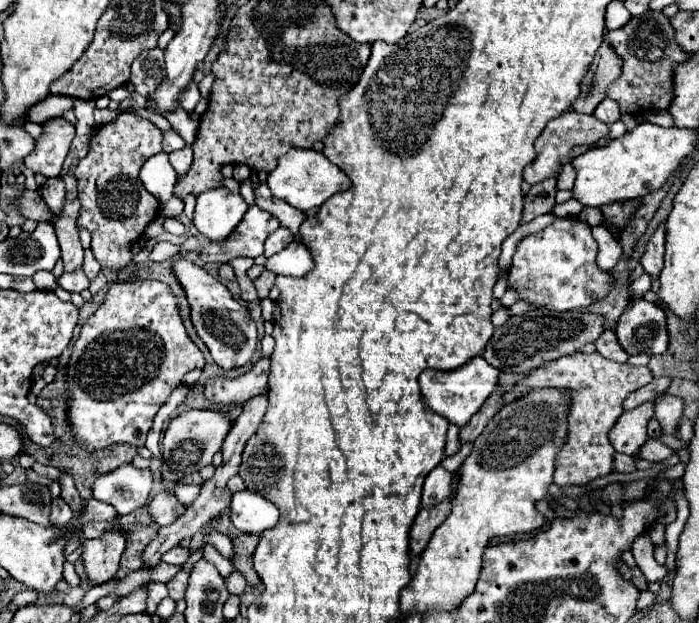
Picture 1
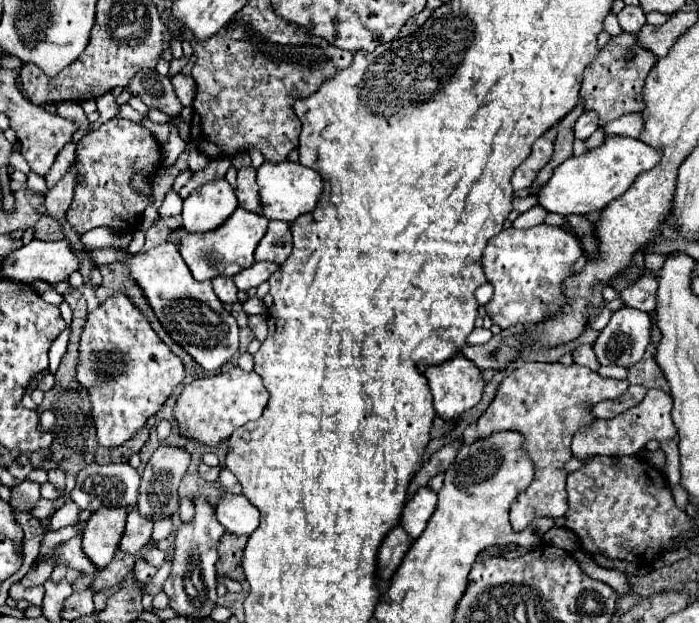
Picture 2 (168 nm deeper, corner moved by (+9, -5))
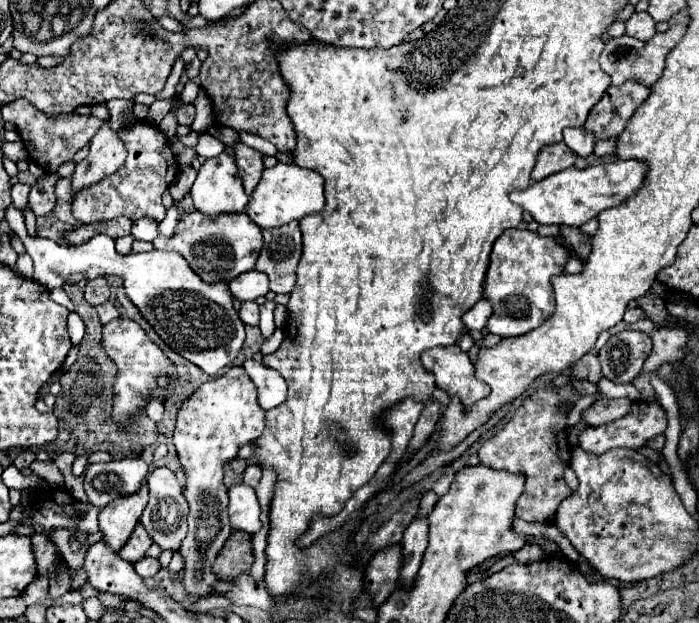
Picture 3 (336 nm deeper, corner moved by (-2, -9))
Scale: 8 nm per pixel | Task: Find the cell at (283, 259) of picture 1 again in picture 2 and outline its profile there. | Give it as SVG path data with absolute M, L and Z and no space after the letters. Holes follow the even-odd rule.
M256 262L252 264L250 268L246 268L244 272L238 272L234 276L234 284L238 290L250 290L250 288L256 288L260 286L262 282L266 282L272 272L276 272L278 264L270 264L270 262Z

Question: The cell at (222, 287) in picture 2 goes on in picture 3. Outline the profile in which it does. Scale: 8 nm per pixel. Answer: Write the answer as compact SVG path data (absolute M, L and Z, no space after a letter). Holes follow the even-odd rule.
M241 302L241 310L239 310L239 316L243 320L243 324L249 324L249 326L257 326L259 324L259 304L257 302Z

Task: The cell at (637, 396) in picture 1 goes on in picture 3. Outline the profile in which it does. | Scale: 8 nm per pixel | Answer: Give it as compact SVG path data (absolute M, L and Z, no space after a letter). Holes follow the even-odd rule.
M603 398L597 400L595 404L591 404L585 412L583 412L583 420L587 420L587 424L591 426L603 426L609 424L617 418L623 418L629 408L631 408L631 398Z

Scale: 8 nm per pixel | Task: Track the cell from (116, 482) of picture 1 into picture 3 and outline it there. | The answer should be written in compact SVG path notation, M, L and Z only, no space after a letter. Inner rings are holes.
M141 458L91 464L85 472L85 494L95 508L105 508L115 498L135 494L147 480L149 466Z

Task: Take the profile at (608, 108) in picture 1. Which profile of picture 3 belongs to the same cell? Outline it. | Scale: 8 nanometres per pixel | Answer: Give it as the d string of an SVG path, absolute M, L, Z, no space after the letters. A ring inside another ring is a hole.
M565 128L565 132L563 132L563 142L573 150L573 152L577 152L579 156L589 156L591 152L593 152L593 148L595 148L595 142L597 142L597 138L595 138L595 134L591 132L591 130L587 130L587 128Z

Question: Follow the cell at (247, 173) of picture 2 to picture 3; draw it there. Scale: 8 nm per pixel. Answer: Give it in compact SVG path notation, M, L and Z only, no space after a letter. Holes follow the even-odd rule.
M243 142L235 144L235 162L239 168L239 174L243 178L243 186L245 186L245 194L251 196L251 192L255 190L255 186L261 180L261 172L263 172L263 162L261 162L261 154L251 150L249 146L245 146Z

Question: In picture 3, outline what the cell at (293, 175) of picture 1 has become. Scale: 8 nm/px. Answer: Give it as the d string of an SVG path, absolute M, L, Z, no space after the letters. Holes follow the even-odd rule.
M277 162L277 166L263 170L263 178L255 188L245 212L261 228L283 226L283 224L289 224L291 220L301 220L307 214L319 214L325 206L323 182L325 180L313 170L301 168L297 164Z

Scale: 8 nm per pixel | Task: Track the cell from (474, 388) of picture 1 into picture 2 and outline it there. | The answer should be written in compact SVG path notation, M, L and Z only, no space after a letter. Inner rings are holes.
M462 354L452 356L452 360L446 360L444 364L436 364L436 366L418 366L420 372L426 376L432 396L434 396L434 408L436 414L442 420L452 420L462 416L466 410L474 408L480 398L482 398L482 388L484 388L484 380L480 376L480 370L476 368L476 364L472 364L468 358L464 358Z

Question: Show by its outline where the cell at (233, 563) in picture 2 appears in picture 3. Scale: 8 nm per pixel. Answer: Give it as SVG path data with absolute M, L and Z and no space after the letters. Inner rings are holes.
M233 532L227 546L223 546L223 552L219 552L215 560L215 572L221 580L235 580L243 572L247 572L253 566L253 546L251 536L245 532Z

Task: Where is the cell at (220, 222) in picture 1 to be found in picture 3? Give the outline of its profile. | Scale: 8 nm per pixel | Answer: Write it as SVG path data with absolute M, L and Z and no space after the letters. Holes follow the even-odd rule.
M225 152L209 158L191 188L191 198L195 208L207 218L217 218L221 214L245 212L249 202L235 160Z

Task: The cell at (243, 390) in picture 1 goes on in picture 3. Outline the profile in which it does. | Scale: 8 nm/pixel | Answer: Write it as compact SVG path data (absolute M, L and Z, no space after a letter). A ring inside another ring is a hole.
M233 366L225 376L219 376L215 380L209 380L205 384L201 384L181 406L179 414L177 414L177 428L173 434L173 444L177 448L179 460L185 468L185 476L187 476L187 486L183 490L187 502L189 502L189 534L183 540L179 554L185 558L185 574L183 574L183 586L187 590L187 594L191 596L211 596L213 594L213 584L219 580L217 574L211 570L213 562L217 558L217 554L221 552L221 548L225 546L227 538L231 536L233 528L229 524L227 518L227 504L229 504L229 496L227 496L227 488L223 486L223 464L231 458L237 456L239 448L253 442L255 436L259 436L265 428L265 410L259 404L257 398L257 386L253 384L253 380L245 374L245 370L241 366Z

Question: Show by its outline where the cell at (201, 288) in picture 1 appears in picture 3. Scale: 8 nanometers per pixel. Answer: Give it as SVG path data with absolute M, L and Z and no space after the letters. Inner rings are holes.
M13 204L7 208L5 220L21 238L27 254L31 254L35 262L35 282L45 288L53 290L107 274L121 276L131 302L141 310L143 318L155 328L163 342L177 354L205 370L209 376L219 374L237 358L245 342L245 324L233 306L229 286L223 282L203 282L195 272L191 272L191 266L187 266L187 260L179 252L151 250L139 254L119 254L115 250L115 240L103 234L97 234L79 246L65 246L45 238L29 238L23 214Z

